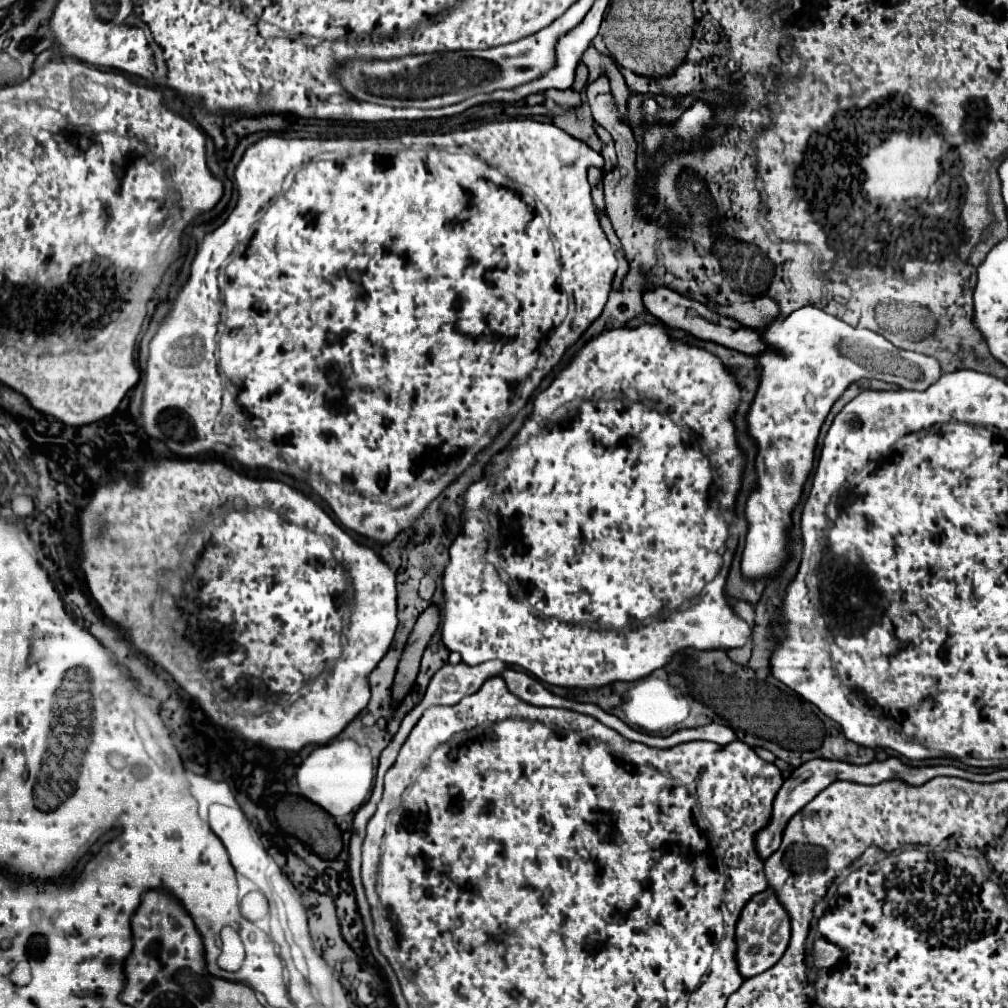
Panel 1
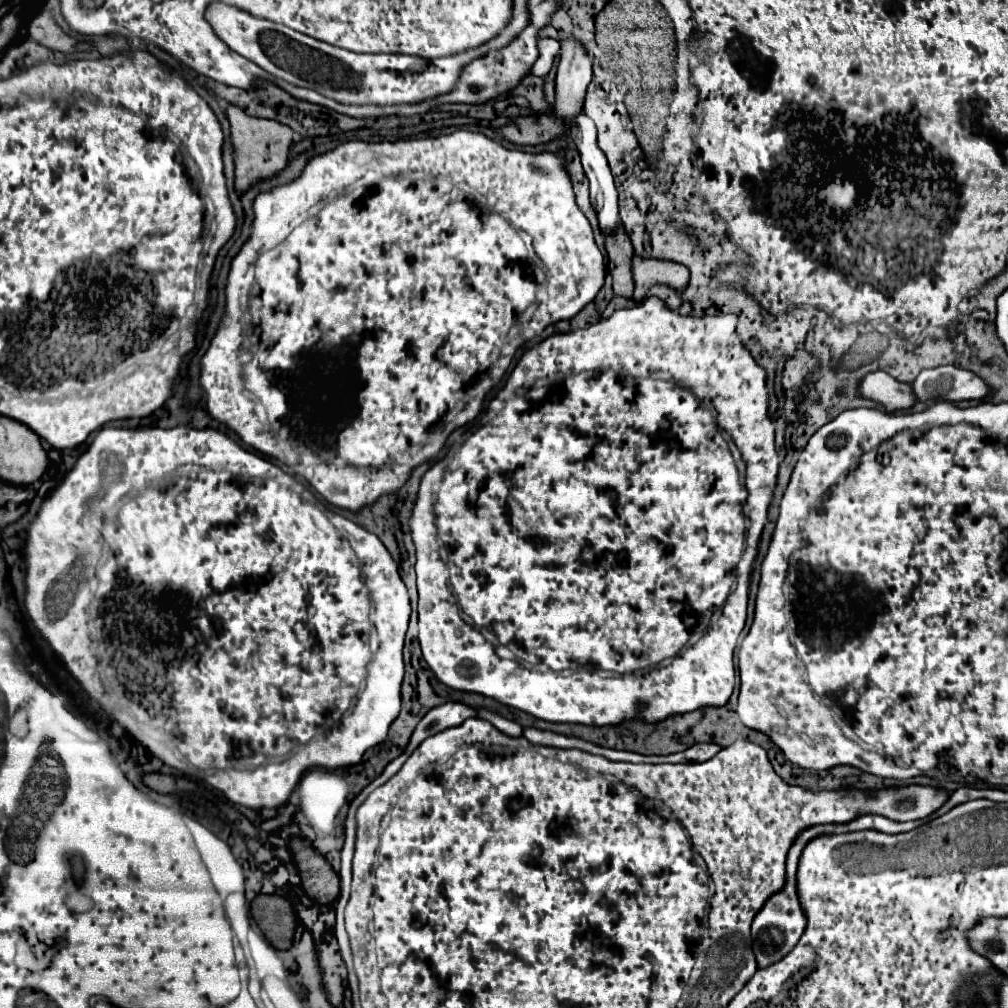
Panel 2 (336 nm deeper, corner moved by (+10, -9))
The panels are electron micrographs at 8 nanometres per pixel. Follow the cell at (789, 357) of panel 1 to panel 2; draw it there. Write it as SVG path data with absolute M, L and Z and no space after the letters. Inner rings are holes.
M937 366L923 370L911 382L911 388L917 400L923 404L931 404L937 400L981 400L989 394L989 386L979 376L955 366Z

